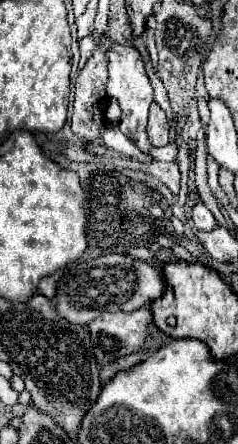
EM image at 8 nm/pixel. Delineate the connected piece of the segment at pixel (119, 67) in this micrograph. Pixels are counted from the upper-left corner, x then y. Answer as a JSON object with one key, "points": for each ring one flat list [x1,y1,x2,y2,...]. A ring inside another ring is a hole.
{"points":[[110,45,108,49,108,95,114,97,122,109,122,119,120,119,120,131,144,153,148,155,150,161,154,161,150,149,152,143,148,139,148,109,152,105,152,87,144,69,144,61,140,53,130,47,130,45]]}

